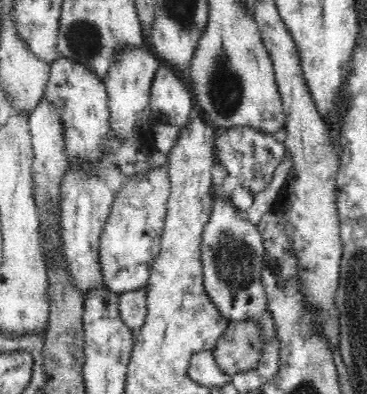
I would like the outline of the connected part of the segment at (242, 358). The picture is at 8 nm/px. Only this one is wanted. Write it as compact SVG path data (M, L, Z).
M231 320L218 339L213 354L219 368L230 377L256 369L264 353L264 332L256 320Z

